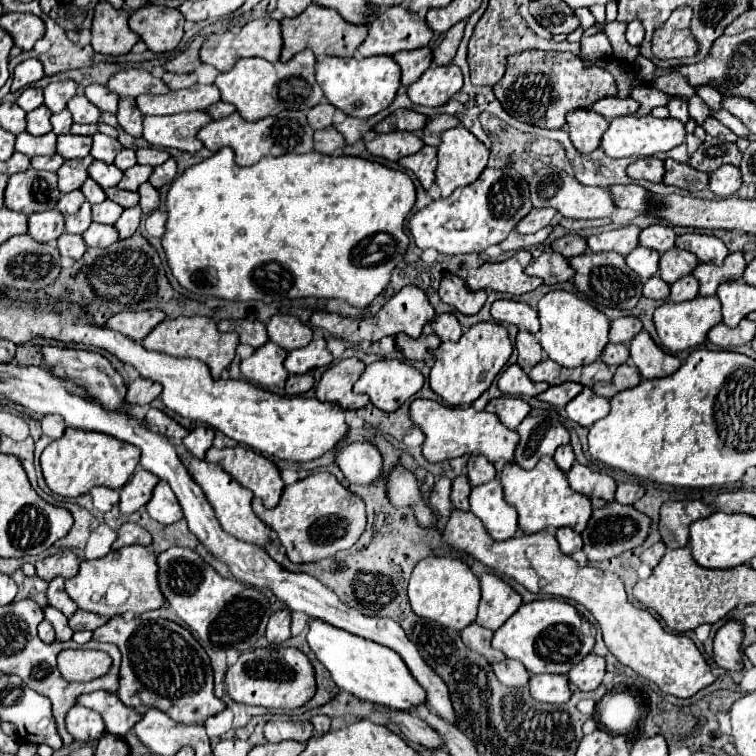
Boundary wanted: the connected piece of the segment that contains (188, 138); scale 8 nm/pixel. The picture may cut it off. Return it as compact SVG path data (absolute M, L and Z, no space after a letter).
M205 110L181 112L173 116L145 116L143 138L157 148L177 148L195 154L203 148L197 132L211 120L213 118Z

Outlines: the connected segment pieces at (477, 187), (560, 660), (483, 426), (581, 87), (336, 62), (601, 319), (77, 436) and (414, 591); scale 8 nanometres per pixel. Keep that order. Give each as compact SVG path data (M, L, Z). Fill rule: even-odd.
M485 168L473 184L461 186L449 198L433 200L427 208L415 212L409 220L409 230L421 250L435 248L441 254L481 252L505 240L531 208L529 184L519 172L513 168Z
M543 598L523 604L495 634L493 648L501 650L507 658L519 660L531 674L567 674L577 666L595 644L593 624L569 602L559 598Z
M417 398L411 402L411 420L425 432L423 456L429 462L443 462L459 458L463 454L481 454L487 456L489 462L505 460L507 464L515 464L513 456L520 437L515 430L505 428L499 416L493 416L489 412L477 412L472 406L464 408L445 406L435 400Z
M525 50L507 58L505 76L493 86L497 100L513 118L539 126L559 130L565 116L577 108L589 108L593 102L617 96L617 82L613 74L601 66L585 66L579 56L571 52L543 52Z
M329 56L317 62L317 82L335 108L355 118L369 118L393 102L401 86L401 68L391 56L371 56L365 60Z
M553 290L553 292L545 294L539 300L537 312L539 312L539 320L541 320L541 330L537 332L539 344L543 346L543 350L547 352L549 358L553 358L557 364L561 364L565 368L593 364L609 342L607 316L571 292Z
M67 428L65 434L59 440L53 440L41 454L41 468L47 486L55 494L67 498L87 494L93 486L107 486L119 490L131 480L137 464L139 464L137 446L117 440L115 436L109 434L77 428Z
M429 556L423 558L411 574L409 586L407 586L411 608L417 616L433 620L445 628L461 632L471 622L475 622L477 606L479 606L479 578L469 570L467 564L453 558L439 558Z

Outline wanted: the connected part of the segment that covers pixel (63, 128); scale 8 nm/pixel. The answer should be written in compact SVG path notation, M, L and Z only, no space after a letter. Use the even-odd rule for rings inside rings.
M63 110L59 114L53 114L51 116L51 124L53 124L53 132L55 134L67 134L71 130L71 124L73 124L71 112L69 110Z

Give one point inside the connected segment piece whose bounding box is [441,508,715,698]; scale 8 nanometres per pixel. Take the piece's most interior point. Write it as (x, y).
(634, 636)

